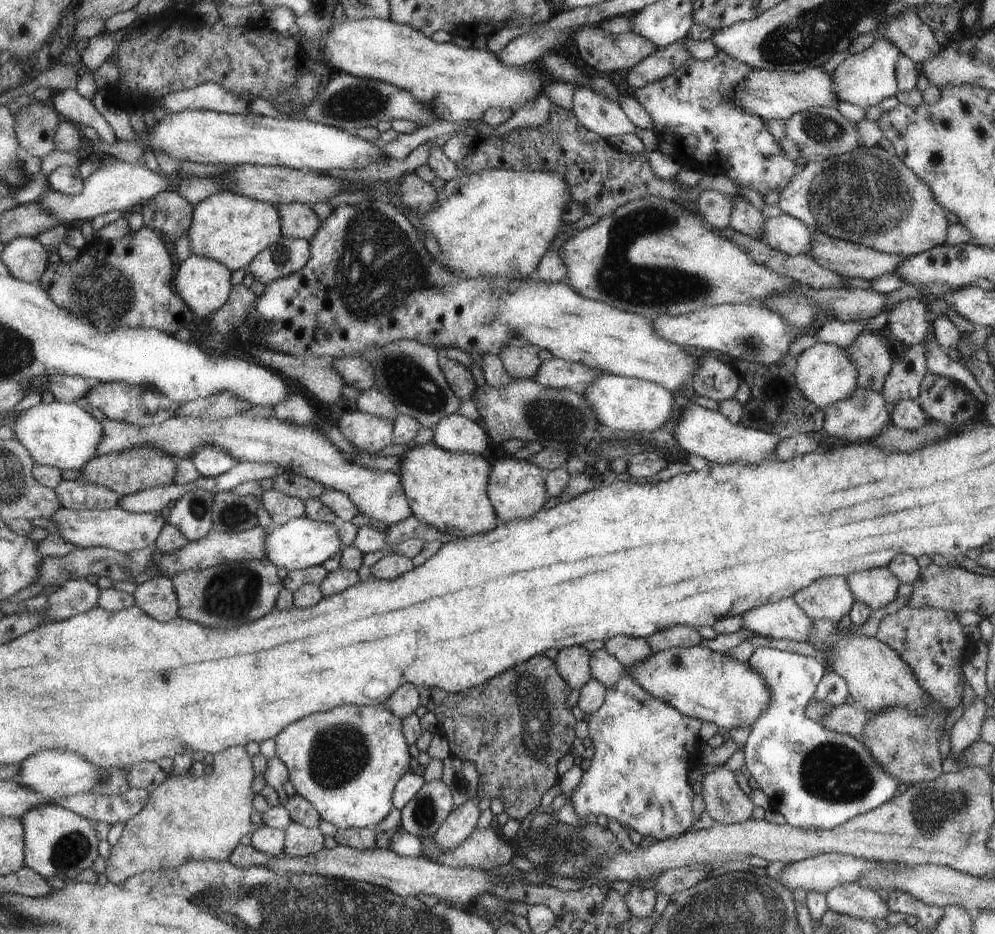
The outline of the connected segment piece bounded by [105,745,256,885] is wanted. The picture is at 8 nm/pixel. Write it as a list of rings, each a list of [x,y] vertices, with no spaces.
[[[245,746],[226,748],[224,752],[213,754],[213,770],[211,774],[192,776],[190,771],[178,776],[169,775],[166,783],[161,784],[149,793],[149,803],[142,808],[134,818],[125,822],[125,829],[120,840],[113,846],[108,859],[106,875],[114,884],[123,885],[131,876],[146,871],[156,874],[169,871],[188,861],[216,860],[223,861],[229,858],[234,847],[245,834],[252,834],[256,826],[252,823],[254,810],[254,792],[252,781],[254,770],[252,758]]]

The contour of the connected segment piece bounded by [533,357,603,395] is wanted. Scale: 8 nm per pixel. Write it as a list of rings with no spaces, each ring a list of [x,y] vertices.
[[[552,357],[543,362],[533,379],[546,388],[569,388],[584,395],[586,388],[602,374],[602,370],[586,364]]]

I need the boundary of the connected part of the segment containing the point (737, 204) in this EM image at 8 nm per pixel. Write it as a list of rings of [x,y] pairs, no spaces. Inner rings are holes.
[[[734,195],[734,208],[732,208],[731,224],[729,229],[742,232],[745,235],[760,239],[764,236],[764,222],[766,218],[762,216],[762,211],[756,208],[750,201]]]

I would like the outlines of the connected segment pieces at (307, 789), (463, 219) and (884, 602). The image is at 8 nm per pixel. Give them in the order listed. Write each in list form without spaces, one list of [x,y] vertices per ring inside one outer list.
[[[386,703],[376,706],[338,706],[330,712],[306,716],[275,736],[276,756],[285,761],[289,781],[298,795],[309,800],[321,813],[321,819],[337,828],[376,828],[392,811],[392,793],[396,783],[410,770],[410,752],[402,734],[402,719]]]
[[[492,169],[489,171],[482,171],[480,173],[469,173],[468,175],[458,174],[452,180],[446,181],[444,186],[438,190],[440,193],[440,199],[438,200],[438,208],[434,208],[432,212],[424,214],[420,217],[420,224],[431,236],[433,236],[438,242],[438,246],[443,254],[443,265],[446,268],[452,270],[452,272],[457,272],[460,278],[478,278],[479,276],[491,277],[501,275],[502,277],[507,277],[508,279],[514,279],[515,276],[519,278],[526,278],[528,274],[538,266],[540,258],[548,252],[552,240],[556,238],[556,232],[560,230],[562,226],[562,216],[566,212],[566,202],[570,200],[570,189],[569,183],[566,182],[565,176],[560,176],[560,174],[555,172],[522,172],[517,170],[504,169]]]
[[[887,566],[855,572],[847,577],[854,596],[868,604],[872,611],[888,606],[898,597],[901,580]]]

